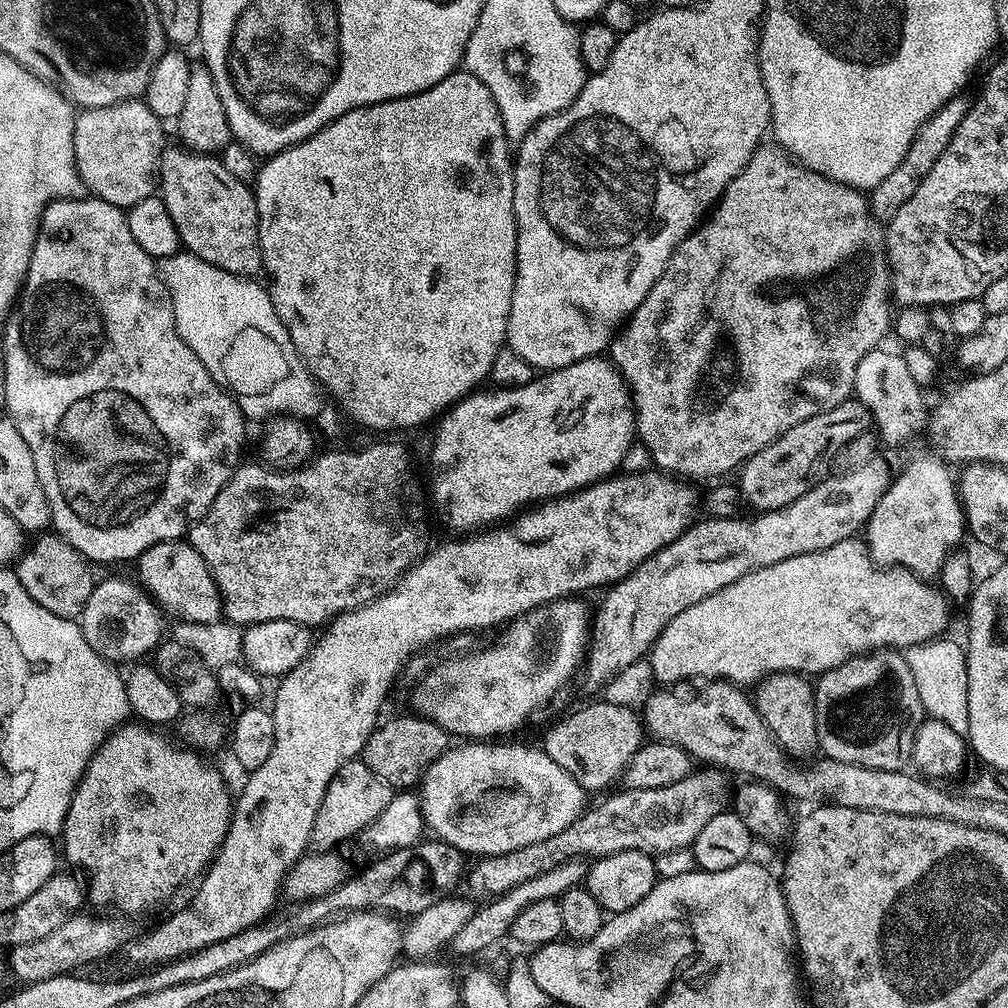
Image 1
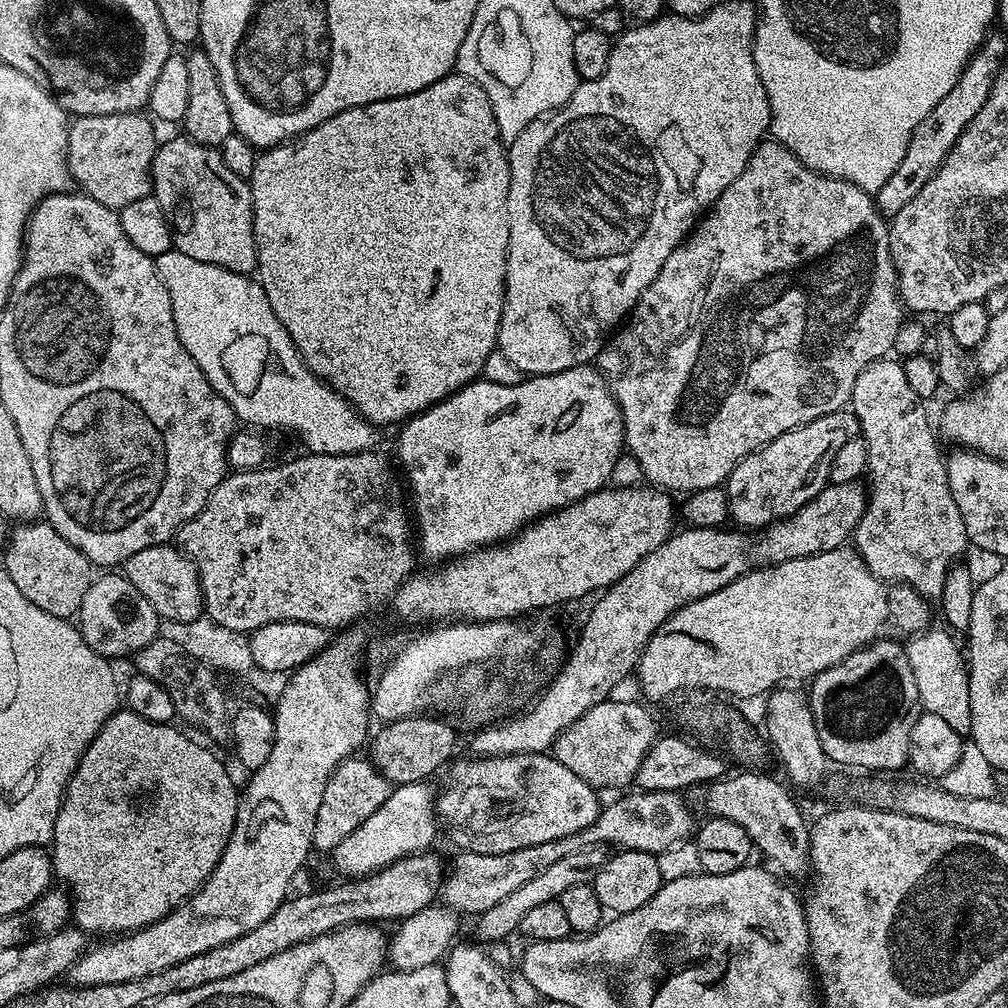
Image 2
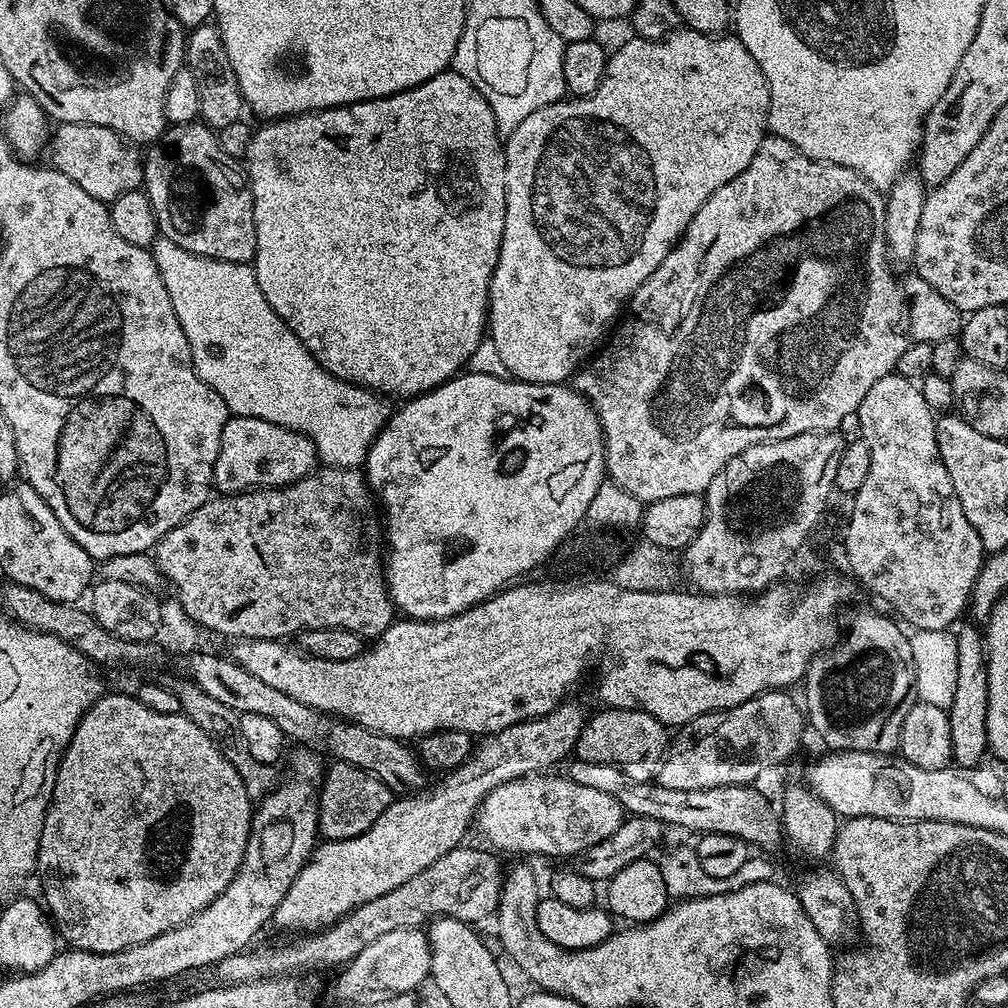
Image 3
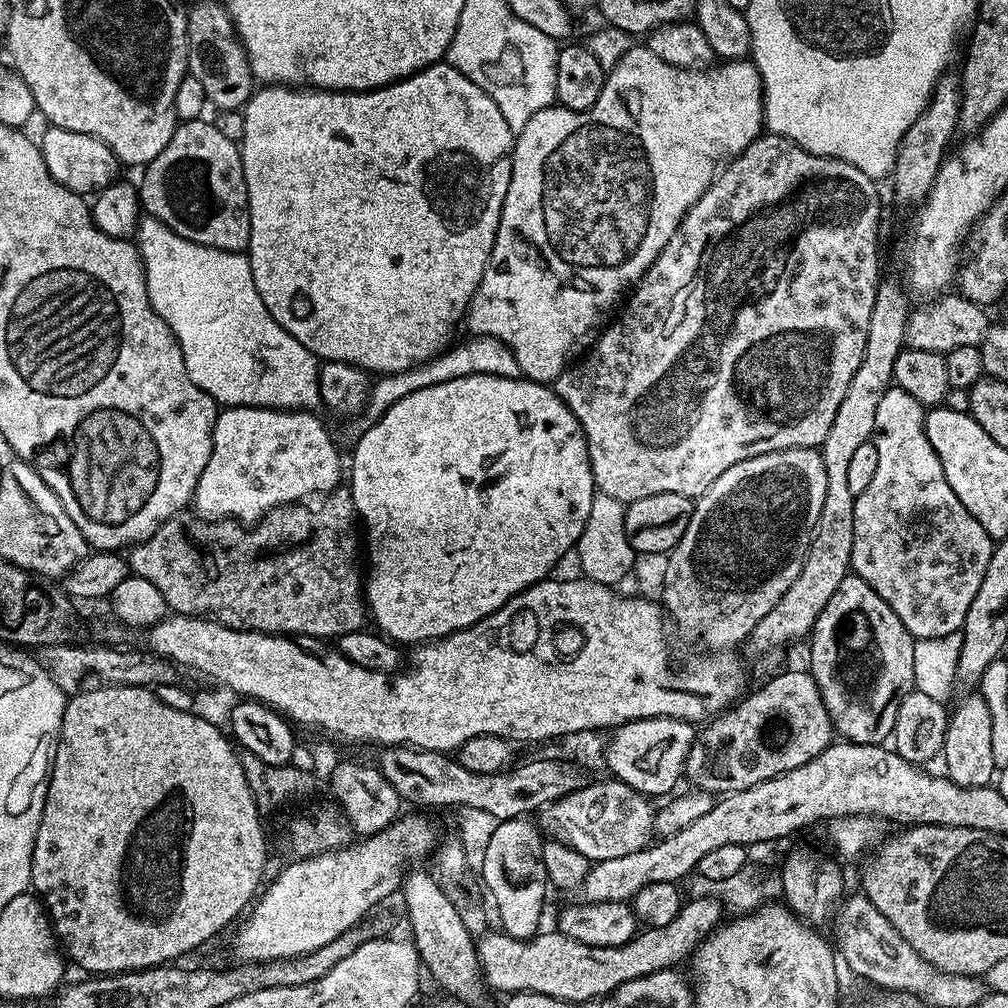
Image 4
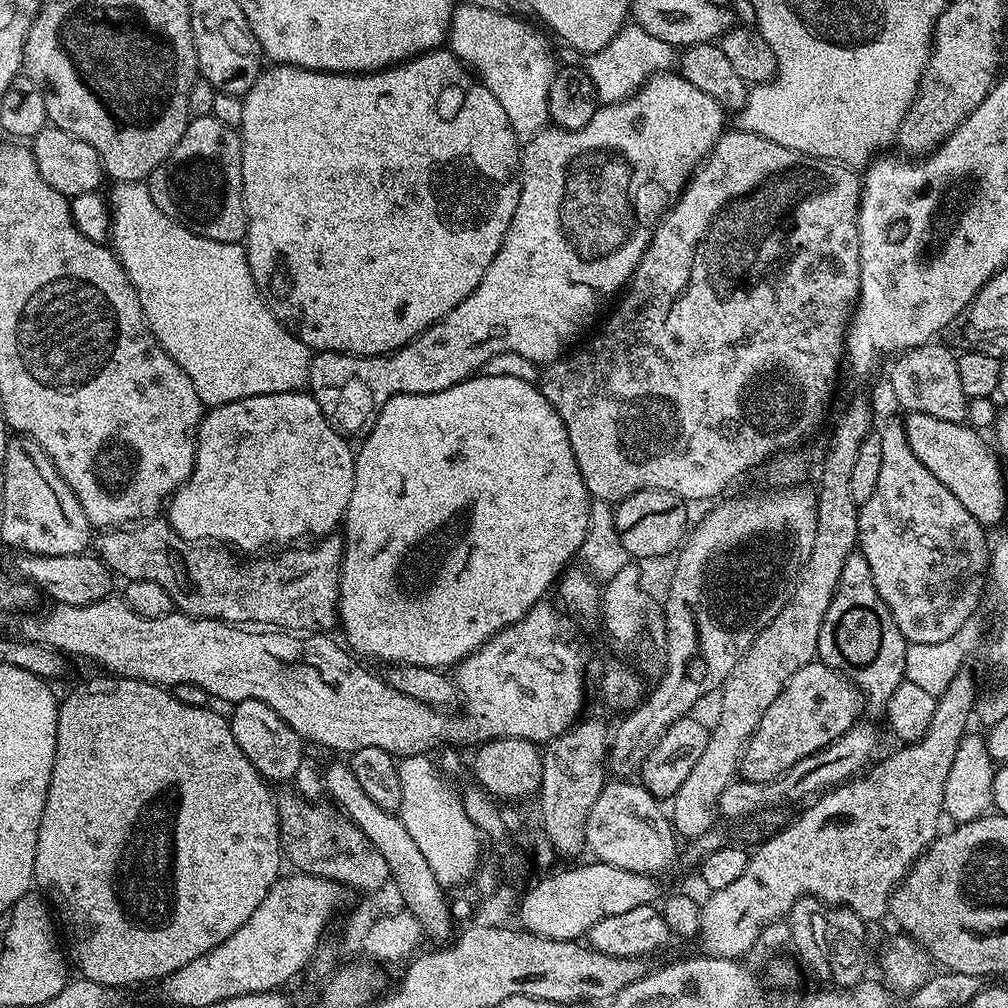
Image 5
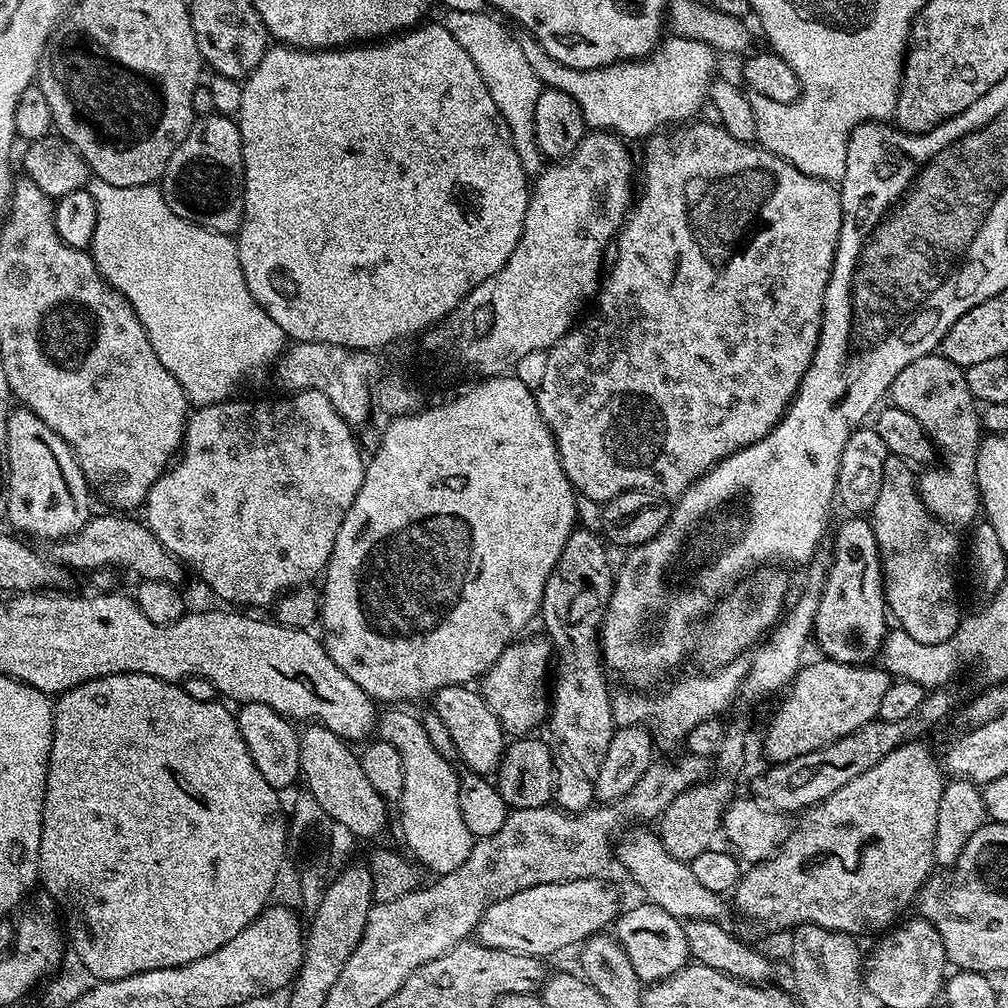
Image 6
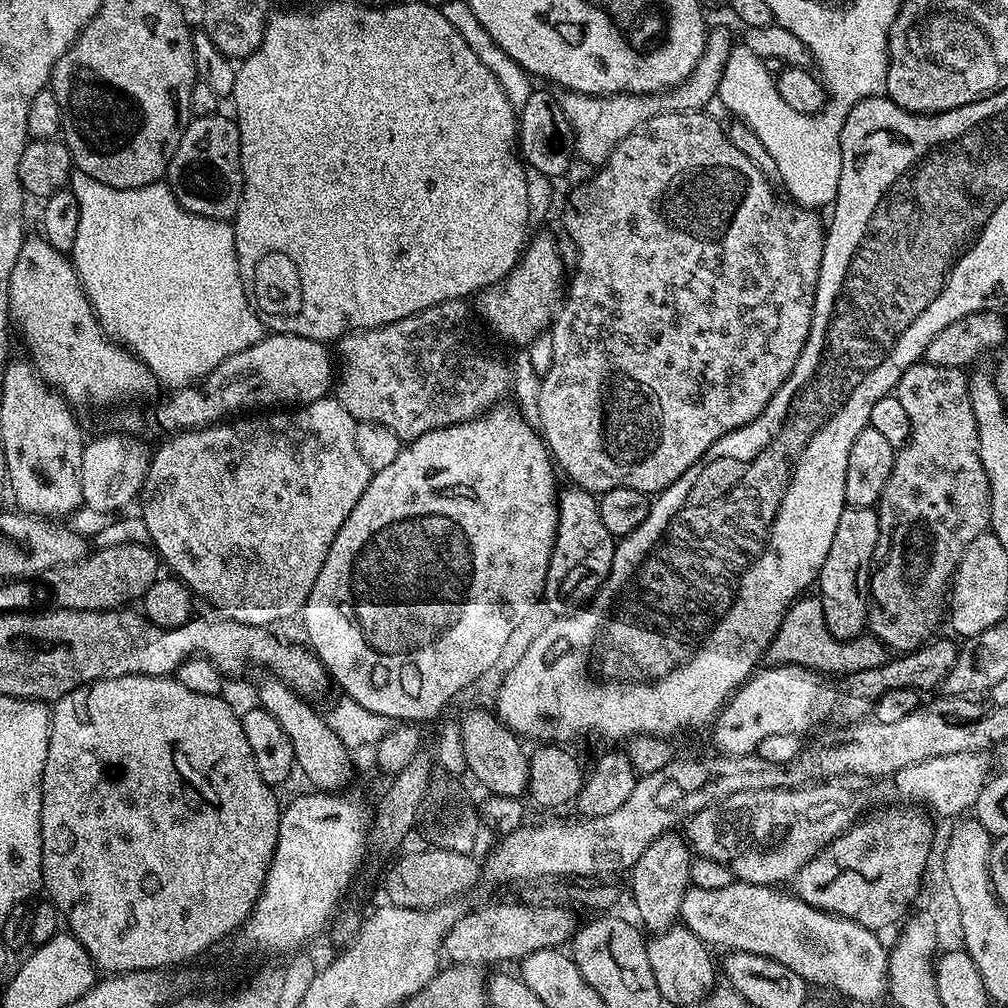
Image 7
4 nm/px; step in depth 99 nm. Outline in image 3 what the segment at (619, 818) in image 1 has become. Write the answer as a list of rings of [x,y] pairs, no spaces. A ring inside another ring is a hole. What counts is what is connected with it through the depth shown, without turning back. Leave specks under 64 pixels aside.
[[[461,846],[442,854],[438,858],[438,862],[430,862],[430,866],[426,866],[426,870],[422,870],[422,874],[414,874],[414,878],[410,878],[410,882],[402,882],[402,886],[390,890],[390,894],[382,894],[382,898],[362,902],[362,906],[350,910],[346,915],[341,916],[336,923],[327,925],[315,934],[297,939],[300,940],[297,944],[282,948],[266,948],[254,952],[252,952],[253,950],[245,950],[230,958],[222,958],[211,969],[210,975],[216,979],[213,981],[217,985],[223,986],[226,984],[245,984],[255,980],[269,980],[276,976],[308,974],[311,968],[316,968],[319,964],[325,964],[326,967],[334,970],[339,966],[349,964],[355,956],[362,954],[362,950],[366,950],[366,946],[370,946],[370,942],[382,938],[382,934],[390,934],[390,930],[419,928],[427,925],[430,918],[437,916],[449,916],[464,924],[479,925],[479,920],[484,920],[487,916],[489,919],[495,913],[496,907],[500,905],[500,895],[504,889],[506,872],[505,869],[500,869],[500,864],[491,856],[491,854],[493,855],[491,851],[485,850],[483,847],[480,847],[481,849],[468,847]]]

